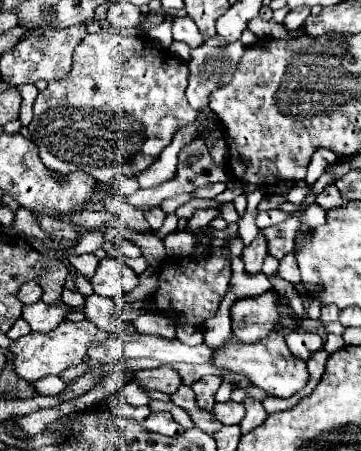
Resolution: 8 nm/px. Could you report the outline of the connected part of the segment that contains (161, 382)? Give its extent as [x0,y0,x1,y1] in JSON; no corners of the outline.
[133,367,181,395]

